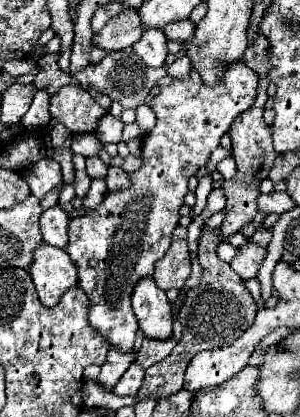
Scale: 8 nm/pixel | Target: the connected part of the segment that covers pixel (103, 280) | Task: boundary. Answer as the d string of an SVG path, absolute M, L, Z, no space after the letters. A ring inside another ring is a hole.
M236 62L226 70L218 86L206 86L198 78L198 72L192 70L188 80L174 80L170 86L162 88L160 94L150 102L150 108L156 114L156 126L150 134L144 136L142 142L142 168L132 176L130 190L122 194L106 194L106 198L88 214L72 218L68 226L68 256L78 266L78 286L86 292L90 306L88 306L88 320L90 326L110 344L110 348L118 348L122 354L130 352L134 346L134 336L138 332L138 320L130 306L130 296L134 286L142 280L152 276L154 264L166 254L170 246L170 234L178 226L178 210L184 204L184 196L188 192L188 178L198 172L198 168L206 166L208 156L214 148L220 146L220 138L228 132L230 124L238 114L248 110L254 102L254 86L258 84L258 76L252 70L246 70L242 62Z

